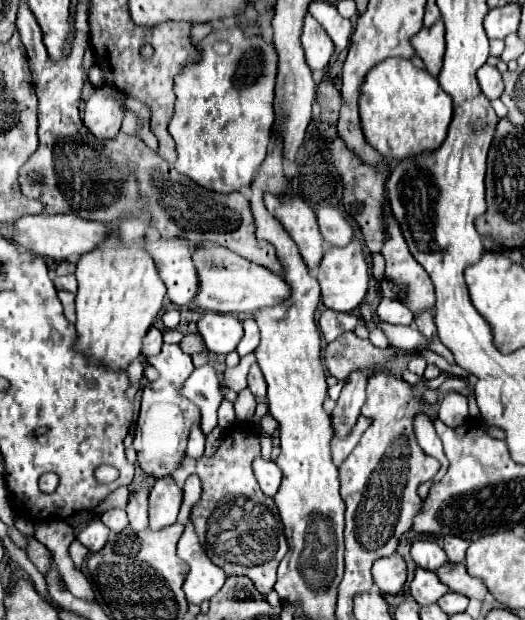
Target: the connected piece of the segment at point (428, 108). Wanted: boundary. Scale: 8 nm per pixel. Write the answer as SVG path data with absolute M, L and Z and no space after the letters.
M387 58L367 72L361 84L359 114L365 140L385 158L401 160L437 148L445 140L453 104L427 70L415 68L409 58Z

